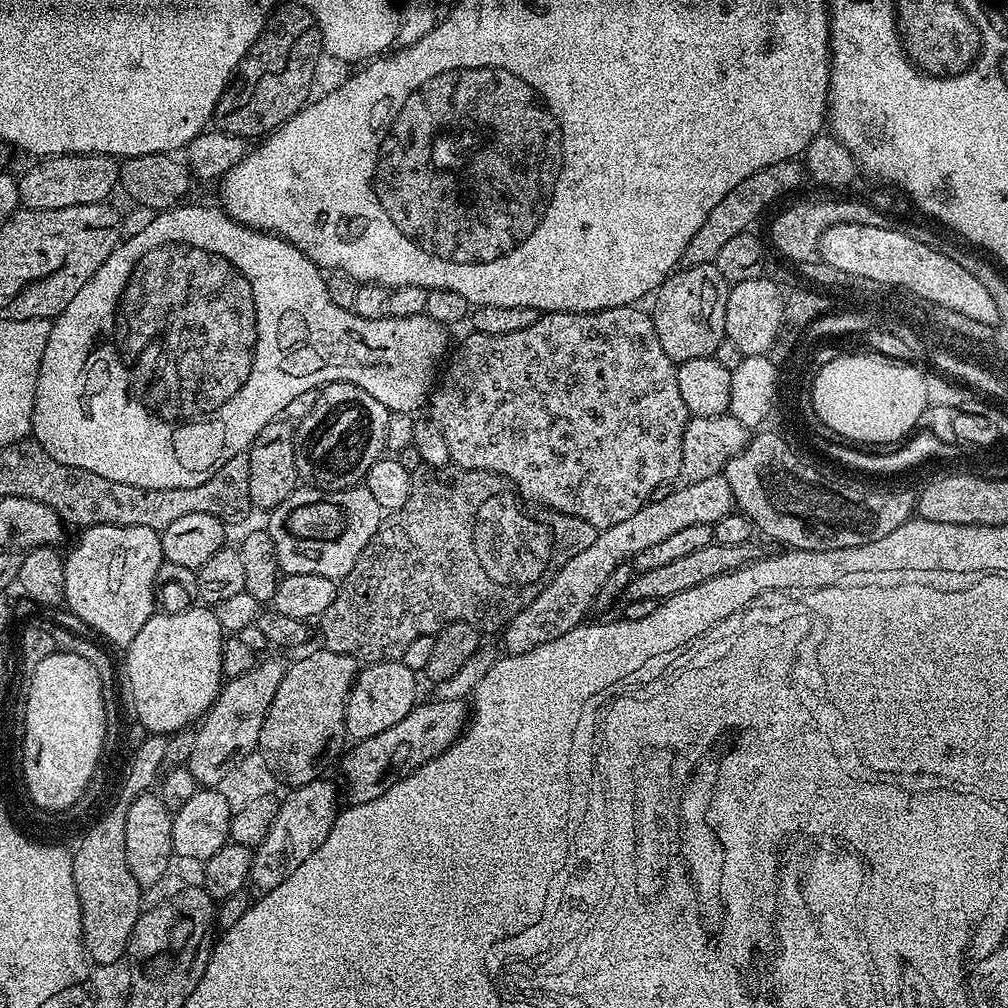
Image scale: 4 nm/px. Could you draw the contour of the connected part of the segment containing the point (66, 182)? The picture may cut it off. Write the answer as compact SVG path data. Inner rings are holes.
M54 156L39 161L37 168L32 168L23 177L19 177L20 203L25 209L49 212L62 210L66 206L86 206L103 204L112 191L117 191L120 183L121 161L114 156Z

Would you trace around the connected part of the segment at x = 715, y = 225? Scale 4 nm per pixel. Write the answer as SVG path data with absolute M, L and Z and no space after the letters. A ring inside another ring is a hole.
M794 159L783 160L774 166L766 166L754 174L750 174L750 178L746 178L746 182L738 182L738 186L734 186L734 190L730 190L730 194L726 194L726 198L722 198L722 202L718 202L718 206L714 206L714 210L710 210L710 214L706 214L706 222L702 222L698 234L694 234L694 238L690 238L690 246L686 246L680 264L685 268L715 264L718 250L722 250L722 246L726 246L726 242L730 242L730 238L738 238L738 234L749 231L753 227L752 223L779 196L794 191L803 180L806 180L806 169L799 159Z

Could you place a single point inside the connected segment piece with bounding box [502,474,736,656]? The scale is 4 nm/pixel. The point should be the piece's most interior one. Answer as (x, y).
(561, 607)

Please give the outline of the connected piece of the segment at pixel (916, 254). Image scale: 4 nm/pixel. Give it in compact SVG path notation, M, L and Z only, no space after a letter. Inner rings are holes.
M835 224L820 235L818 256L821 261L844 274L858 275L871 283L895 285L913 297L957 311L975 322L996 324L999 318L994 292L966 265L950 260L946 253L899 232L895 226L879 228L865 224ZM896 272L900 272L897 280Z

